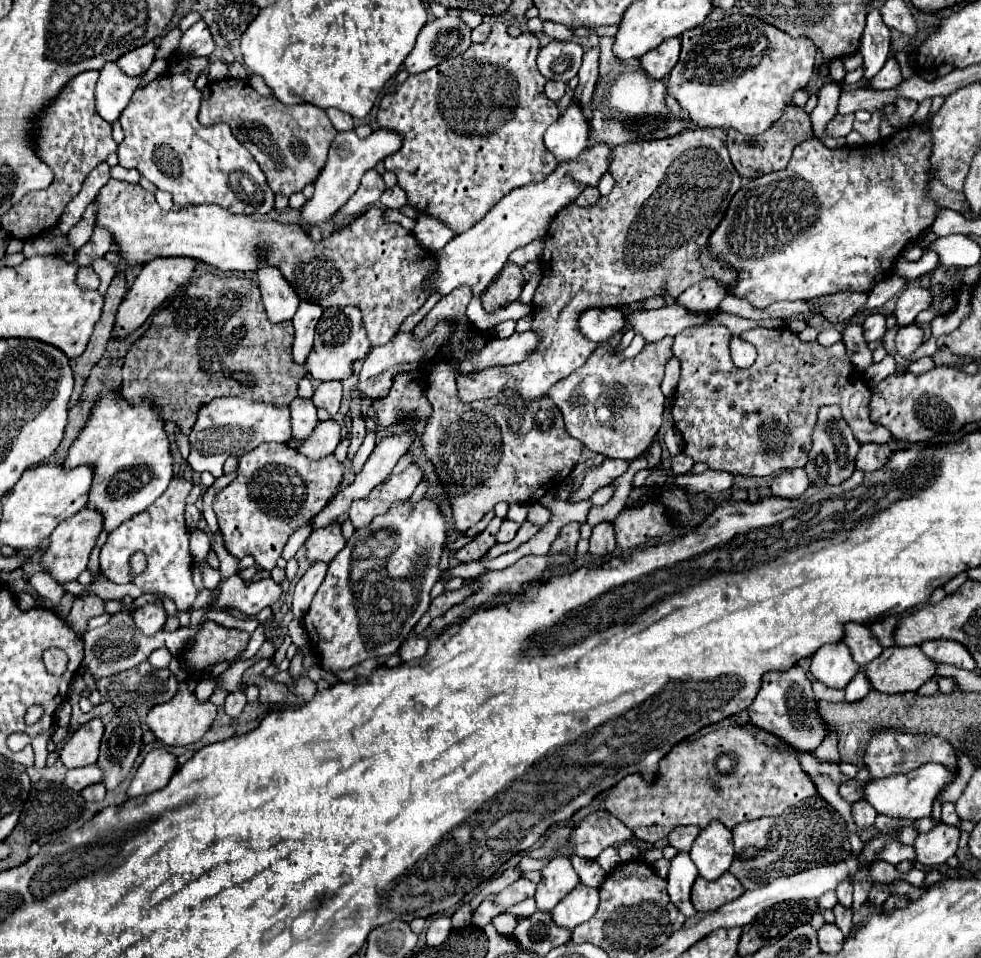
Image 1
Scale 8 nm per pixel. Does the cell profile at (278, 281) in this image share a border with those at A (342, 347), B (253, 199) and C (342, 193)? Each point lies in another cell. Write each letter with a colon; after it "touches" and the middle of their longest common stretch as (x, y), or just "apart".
A: apart
B: apart
C: apart

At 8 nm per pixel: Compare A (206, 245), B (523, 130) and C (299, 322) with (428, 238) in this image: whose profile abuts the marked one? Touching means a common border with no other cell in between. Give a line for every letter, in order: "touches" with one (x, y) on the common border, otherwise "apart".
A: touches (419, 245)
B: touches (440, 221)
C: apart

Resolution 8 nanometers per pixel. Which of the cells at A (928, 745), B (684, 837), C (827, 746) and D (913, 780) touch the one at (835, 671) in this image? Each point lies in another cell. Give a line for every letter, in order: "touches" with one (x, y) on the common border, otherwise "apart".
A: apart
B: apart
C: apart
D: apart

